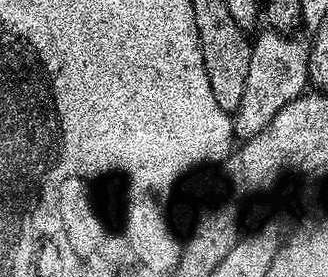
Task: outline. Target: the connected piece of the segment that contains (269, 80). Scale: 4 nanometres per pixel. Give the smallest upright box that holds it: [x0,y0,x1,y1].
[234,30,309,140]

